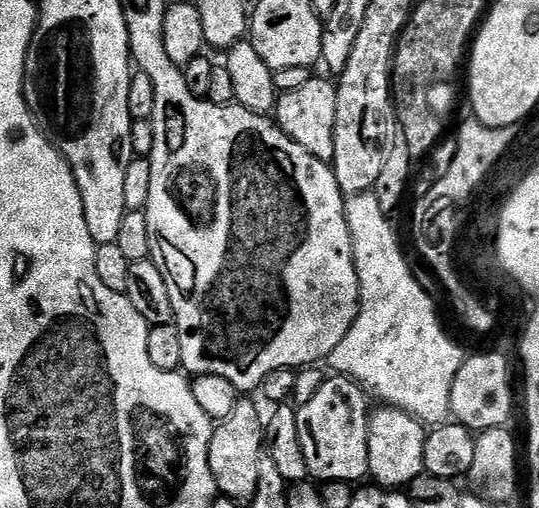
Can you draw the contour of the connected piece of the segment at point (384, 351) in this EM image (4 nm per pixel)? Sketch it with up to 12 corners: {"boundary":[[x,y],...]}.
{"boundary":[[374,191],[346,197],[359,313],[331,372],[427,426],[465,359]]}

